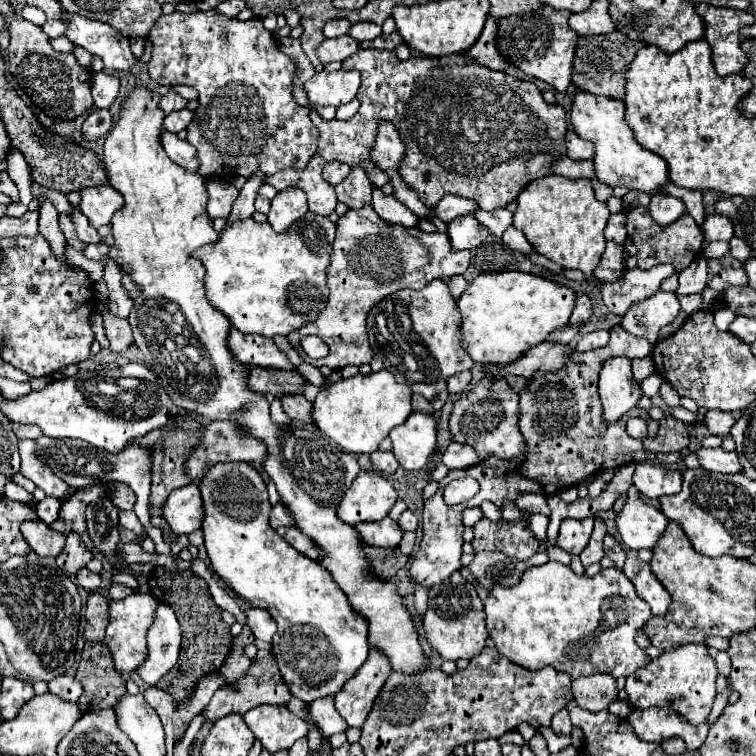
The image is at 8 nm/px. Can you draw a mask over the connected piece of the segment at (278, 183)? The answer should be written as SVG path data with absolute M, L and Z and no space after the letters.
M315 155L305 169L283 169L271 177L265 177L263 183L271 183L277 191L285 191L289 187L299 187L307 193L309 211L315 215L331 215L337 205L335 189L323 181L321 169L325 159Z

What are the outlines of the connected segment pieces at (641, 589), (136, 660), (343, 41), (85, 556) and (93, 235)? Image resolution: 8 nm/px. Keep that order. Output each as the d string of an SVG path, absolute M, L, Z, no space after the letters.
M629 557L625 561L623 573L635 585L637 595L649 603L653 615L665 615L665 611L667 611L667 607L671 603L671 595L661 585L661 581L651 573L649 563L645 563L645 561L637 559L637 557Z
M133 593L121 601L111 601L109 603L109 625L107 625L107 633L105 633L105 645L111 651L113 663L115 663L115 671L119 673L133 673L139 669L139 665L143 663L145 655L147 655L147 631L153 623L153 611L157 607L157 599L153 595L139 595Z
M341 35L335 39L325 39L321 43L317 55L323 61L323 65L327 65L331 61L345 61L347 57L351 57L357 51L359 51L359 41L349 35Z
M67 535L67 543L63 549L63 555L59 555L57 559L57 567L61 571L67 571L67 575L77 575L79 569L87 567L87 563L93 559L91 551L87 551L83 547L83 541L79 539L79 535Z
M73 207L73 211L69 213L69 217L71 217L73 225L75 225L75 233L77 233L77 237L79 237L83 243L99 243L99 241L101 241L97 229L89 225L89 221L85 219L85 215L81 213L79 207Z

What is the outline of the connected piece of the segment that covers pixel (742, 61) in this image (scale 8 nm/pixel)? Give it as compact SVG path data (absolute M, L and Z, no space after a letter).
M695 5L705 21L705 41L713 49L713 65L721 77L741 73L747 65L747 55L741 49L739 29L753 25L755 17L749 11L735 11L711 5Z

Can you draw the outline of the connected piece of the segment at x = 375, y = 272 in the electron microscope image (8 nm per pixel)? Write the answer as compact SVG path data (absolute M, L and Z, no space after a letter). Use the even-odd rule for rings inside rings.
M371 205L355 211L349 209L347 215L343 215L337 223L337 237L333 243L333 253L331 253L331 265L327 267L327 285L329 285L329 301L327 307L323 309L323 313L319 313L319 317L309 323L307 327L303 327L303 331L289 335L287 339L291 341L291 345L299 351L299 355L303 357L303 361L307 361L307 353L301 347L301 339L305 335L317 335L321 337L327 347L329 347L329 355L325 359L311 359L315 367L327 365L331 369L343 369L347 365L361 365L361 363L371 363L373 359L373 351L369 347L369 339L367 339L367 327L365 327L365 319L369 309L383 299L385 295L391 295L399 289L423 289L427 283L431 283L433 279L449 279L451 275L461 275L465 273L465 269L469 267L471 261L471 253L469 251L453 251L449 237L445 233L423 233L419 229L405 229L393 223L383 221L375 209ZM383 239L391 241L393 247L383 245Z

